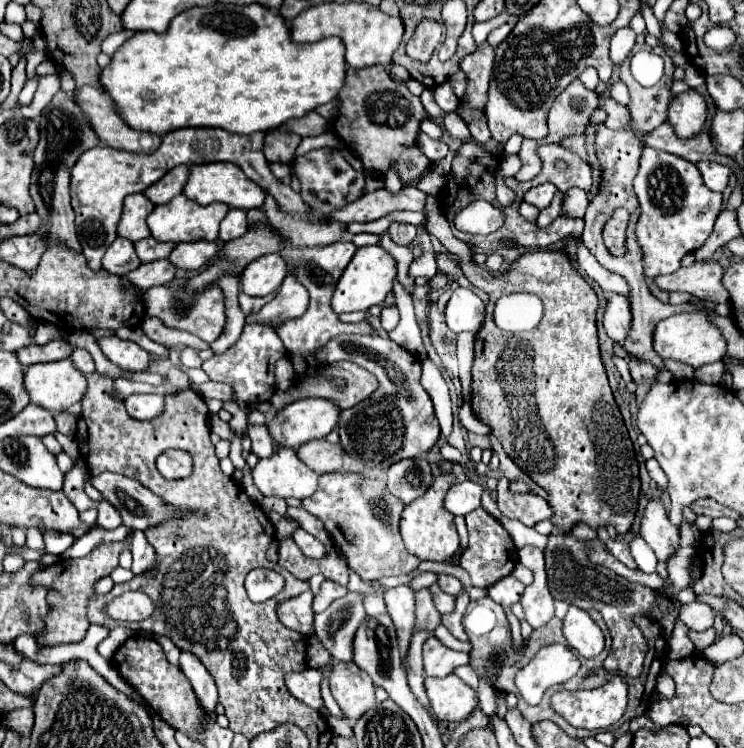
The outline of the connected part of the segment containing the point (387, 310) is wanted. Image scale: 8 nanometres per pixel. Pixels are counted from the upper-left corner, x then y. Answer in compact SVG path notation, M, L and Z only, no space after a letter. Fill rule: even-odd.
M396 304L384 306L382 314L380 314L380 322L382 322L382 328L386 332L390 332L392 328L396 328L396 324L398 324L398 306Z

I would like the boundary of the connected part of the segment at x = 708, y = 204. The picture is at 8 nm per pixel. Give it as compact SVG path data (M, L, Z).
M648 146L640 156L634 192L642 210L636 224L636 236L644 252L644 272L648 278L672 274L680 268L684 254L702 248L712 234L714 222L722 210L722 194L704 186L696 164Z

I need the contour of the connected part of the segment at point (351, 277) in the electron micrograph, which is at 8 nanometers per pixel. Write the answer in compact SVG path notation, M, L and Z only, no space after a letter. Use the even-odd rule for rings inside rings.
M362 246L346 266L342 278L338 280L338 286L332 296L332 308L334 312L354 312L354 310L368 310L370 306L378 304L382 306L386 296L394 290L394 278L396 278L396 260L392 254L388 254L384 248L376 246Z

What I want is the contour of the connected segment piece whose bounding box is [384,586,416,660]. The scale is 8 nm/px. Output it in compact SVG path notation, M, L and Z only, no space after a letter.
M396 586L390 588L384 594L388 614L396 626L398 632L398 644L400 644L400 656L404 660L408 652L408 644L414 634L414 624L416 624L416 614L414 614L414 592L410 586Z

